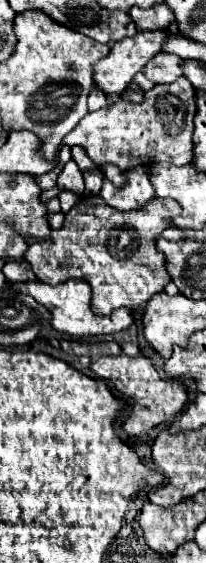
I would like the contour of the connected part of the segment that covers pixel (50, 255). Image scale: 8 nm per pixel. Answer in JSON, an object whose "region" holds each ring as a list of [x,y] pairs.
{"region":[[[98,195],[80,199],[70,213],[64,217],[64,225],[60,229],[52,229],[46,241],[28,239],[28,249],[24,253],[24,259],[30,263],[34,275],[48,285],[58,285],[68,279],[80,279],[86,281],[92,289],[92,311],[96,315],[110,315],[114,309],[126,307],[130,311],[142,307],[146,301],[150,301],[156,293],[164,291],[164,287],[170,283],[170,275],[164,267],[164,255],[156,249],[154,241],[156,237],[168,227],[168,217],[180,213],[180,205],[172,199],[152,199],[144,207],[134,211],[118,211],[110,207],[106,201],[102,201]]]}

